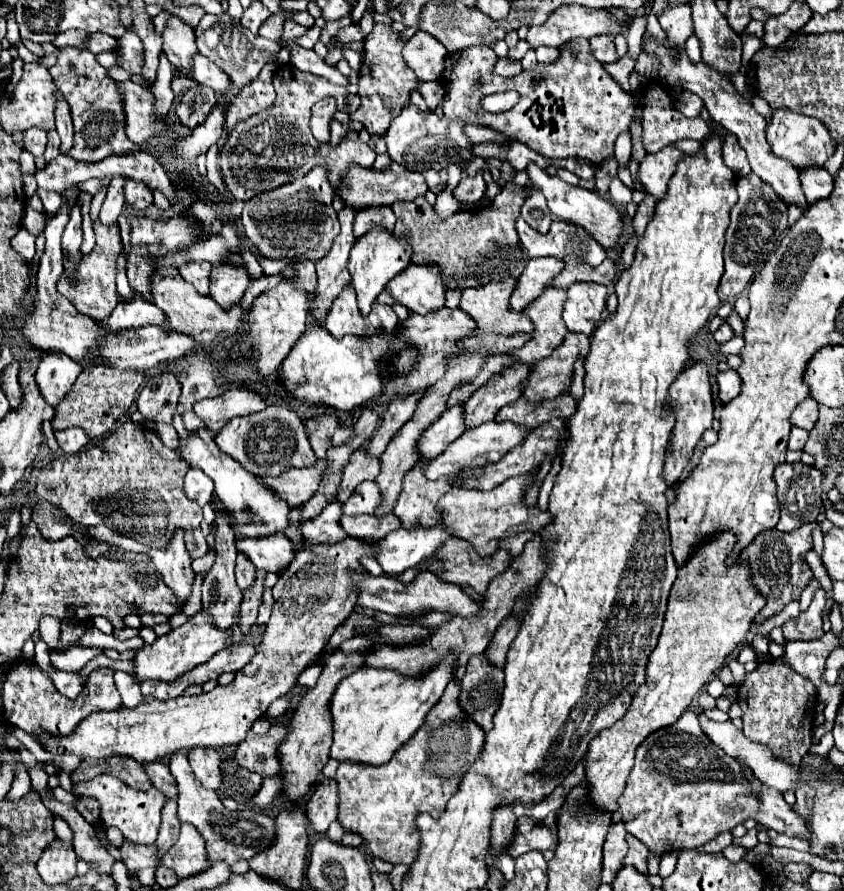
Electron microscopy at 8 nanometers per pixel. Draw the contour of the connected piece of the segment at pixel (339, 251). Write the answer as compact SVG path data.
M343 207L339 211L341 231L335 237L335 243L333 243L331 251L323 259L319 259L319 263L315 263L319 283L317 283L317 297L315 297L313 315L315 315L317 321L321 321L327 315L333 299L351 281L349 271L347 271L347 259L349 259L349 251L355 243L353 217L355 217L353 207Z

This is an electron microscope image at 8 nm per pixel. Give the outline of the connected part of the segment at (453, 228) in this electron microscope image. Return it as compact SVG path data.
M507 181L491 205L457 211L447 219L441 219L424 196L413 201L399 201L391 207L397 217L395 233L405 235L413 245L411 261L439 263L443 269L443 283L449 289L465 289L489 281L499 281L507 275L519 277L527 267L529 257L515 231L515 217L519 215L523 201L523 187Z

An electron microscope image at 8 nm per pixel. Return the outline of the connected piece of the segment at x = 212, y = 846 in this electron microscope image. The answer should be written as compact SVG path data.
M175 753L169 761L169 769L179 785L179 809L177 809L177 817L181 823L191 823L195 825L195 829L199 831L199 835L203 835L205 839L205 847L207 847L207 857L211 861L223 859L229 865L239 861L239 859L251 859L253 855L261 853L265 847L269 847L269 843L275 837L273 831L273 819L265 813L259 811L227 811L223 807L223 803L219 801L215 791L205 789L195 775L191 775L191 767L187 761L185 753Z

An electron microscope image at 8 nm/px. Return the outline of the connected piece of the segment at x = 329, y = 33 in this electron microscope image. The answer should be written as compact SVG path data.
M342 17L341 19L327 22L321 30L320 41L326 46L330 46L332 37L334 37L340 29L351 23L351 17Z

